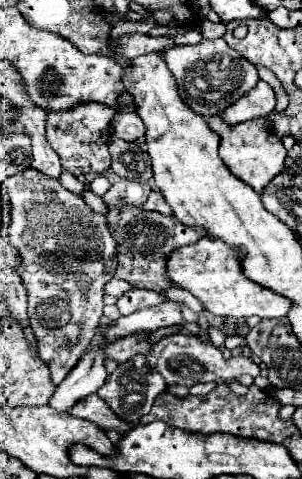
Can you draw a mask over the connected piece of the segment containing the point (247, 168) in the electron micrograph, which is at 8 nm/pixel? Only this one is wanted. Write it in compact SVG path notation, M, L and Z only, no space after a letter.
M218 115L206 119L210 129L216 131L222 141L220 141L220 157L226 163L226 167L244 183L248 183L256 193L262 193L262 189L284 169L284 159L286 159L286 149L282 145L282 139L278 135L272 135L270 121L266 117L260 119L250 119L244 123L228 125L218 119Z

